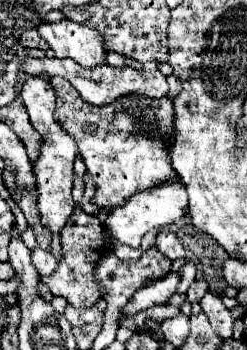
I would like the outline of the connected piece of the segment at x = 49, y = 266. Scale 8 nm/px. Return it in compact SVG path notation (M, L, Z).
M39 247L31 253L31 263L33 263L33 267L39 271L41 277L51 275L51 273L57 269L55 257L53 257L49 251L43 251L43 249L39 249Z

